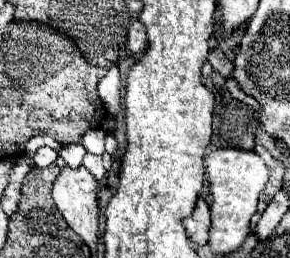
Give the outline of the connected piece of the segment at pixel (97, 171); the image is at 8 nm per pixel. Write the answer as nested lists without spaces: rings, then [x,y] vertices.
[[[86,153],[82,165],[84,165],[98,181],[100,181],[100,179],[104,177],[104,173],[106,173],[106,169],[102,167],[102,157],[100,157],[100,155],[90,155],[90,153]]]

